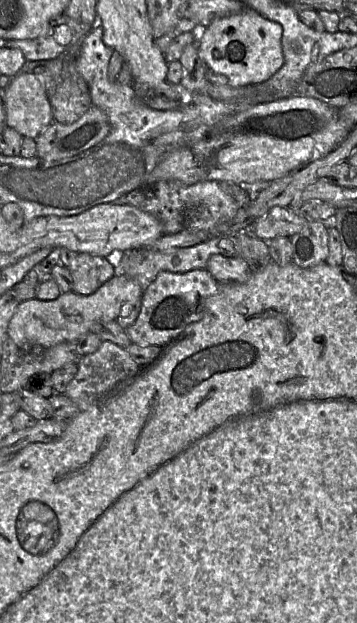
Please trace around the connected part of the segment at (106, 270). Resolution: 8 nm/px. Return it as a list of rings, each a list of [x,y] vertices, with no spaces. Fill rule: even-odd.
[[[78,253],[68,269],[73,279],[73,291],[79,295],[93,294],[99,287],[116,275],[112,258]]]

